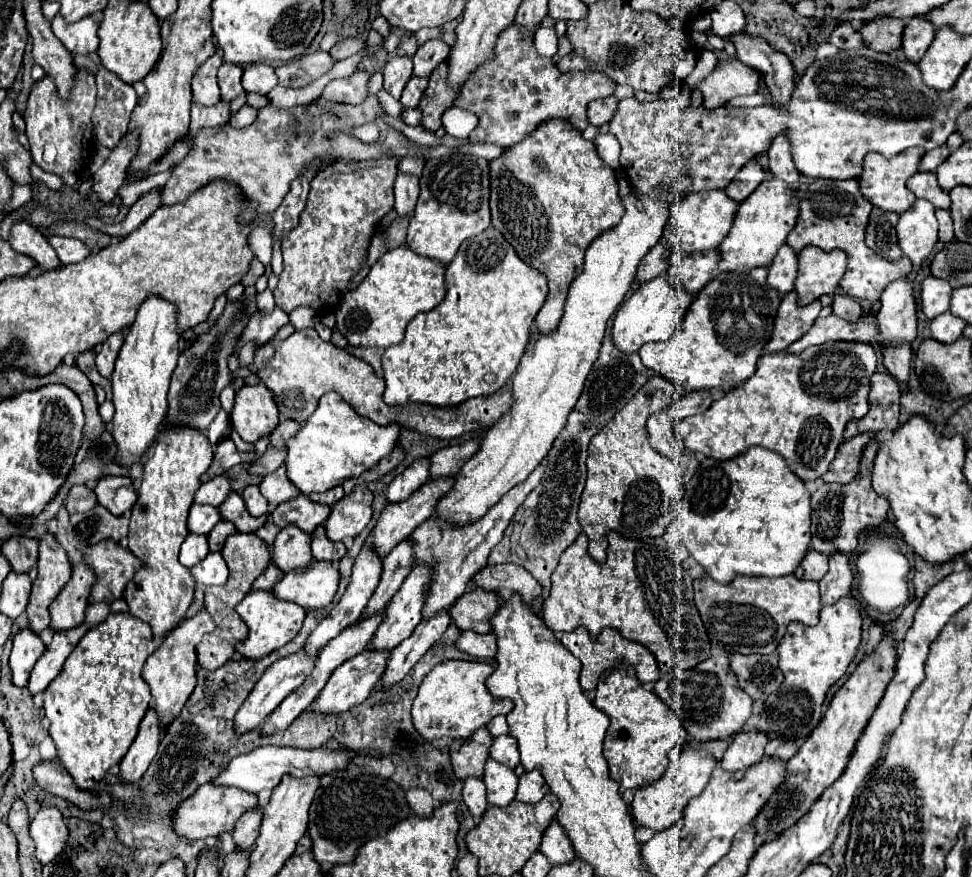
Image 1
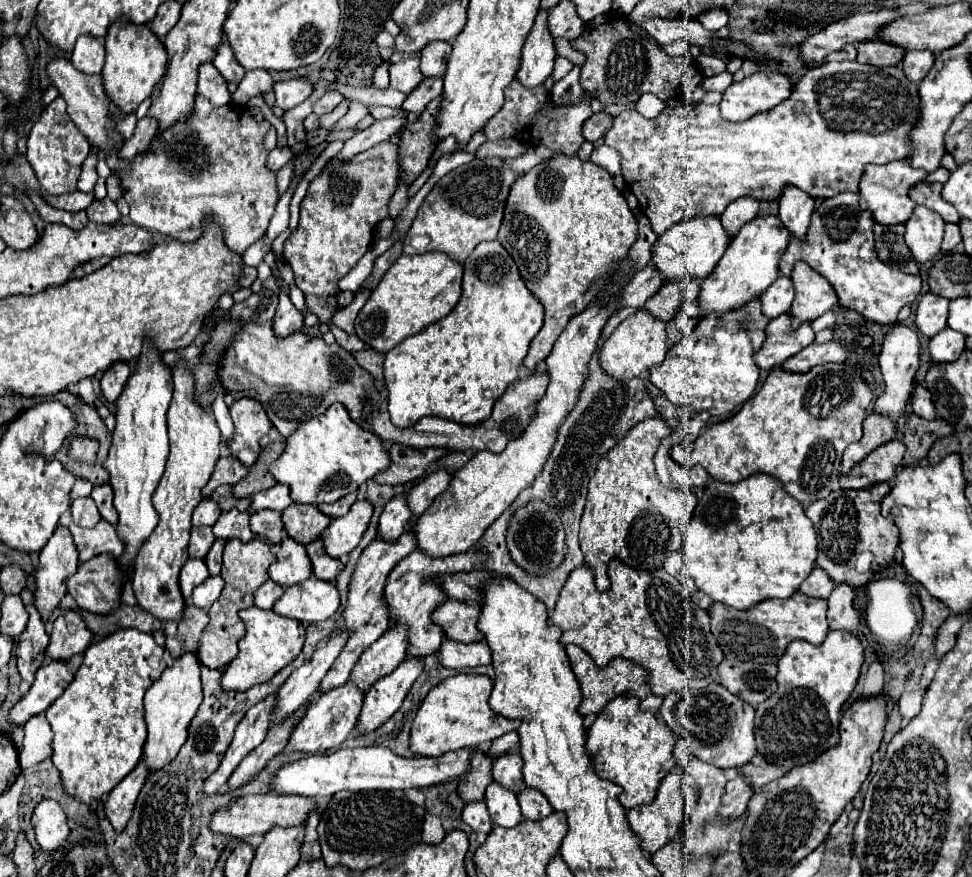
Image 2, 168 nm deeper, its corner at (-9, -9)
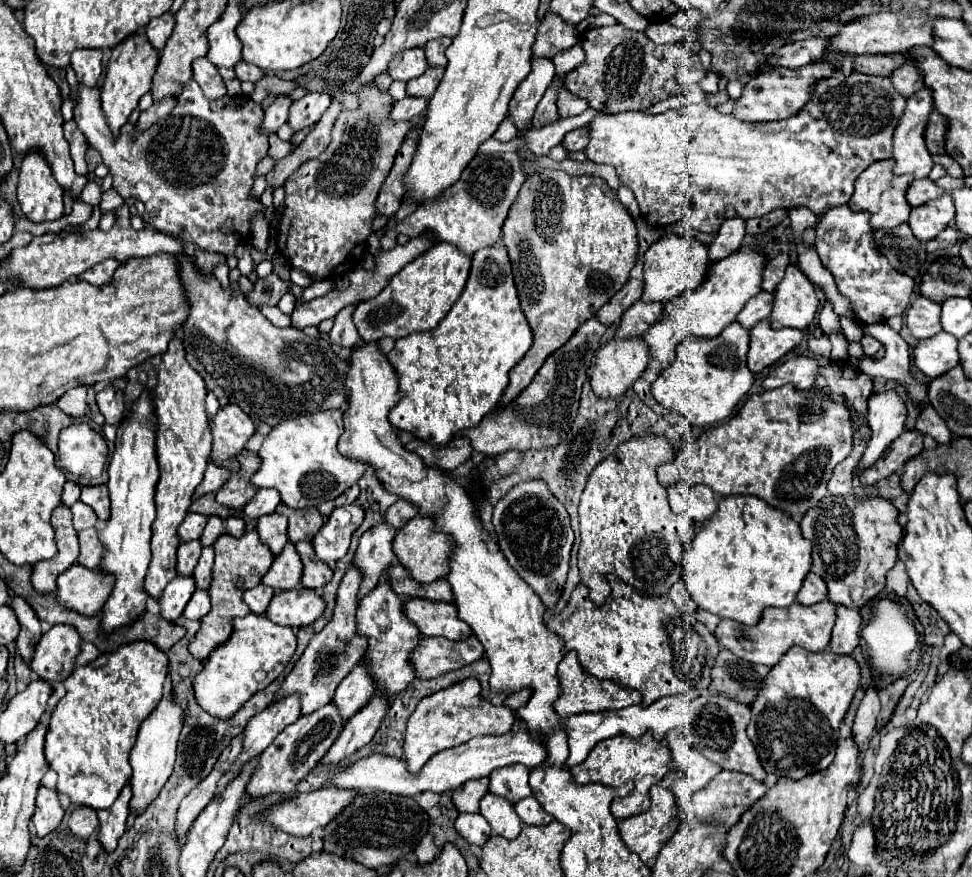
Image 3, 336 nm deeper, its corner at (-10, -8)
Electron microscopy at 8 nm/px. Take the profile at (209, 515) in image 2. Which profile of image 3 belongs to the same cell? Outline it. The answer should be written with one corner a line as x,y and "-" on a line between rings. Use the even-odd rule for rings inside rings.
188,514
184,518
184,522
178,526
178,540
182,544
190,542
190,540
198,540
206,522
208,522
208,518
202,516
202,514

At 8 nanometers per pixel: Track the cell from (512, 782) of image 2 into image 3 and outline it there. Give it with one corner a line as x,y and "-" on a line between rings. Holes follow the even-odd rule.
504,766
504,770
496,770
496,774
490,774
490,794
506,798
510,804
516,804
532,794
528,784
530,770
526,766

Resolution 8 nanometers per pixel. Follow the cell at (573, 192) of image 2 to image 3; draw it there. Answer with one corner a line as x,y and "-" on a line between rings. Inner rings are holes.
546,168
524,182
504,222
502,242
508,248
520,306
534,336
530,350
510,370
510,384
500,398
500,406
506,406
532,382
544,360
630,280
638,232
632,216
604,180
572,178
562,170

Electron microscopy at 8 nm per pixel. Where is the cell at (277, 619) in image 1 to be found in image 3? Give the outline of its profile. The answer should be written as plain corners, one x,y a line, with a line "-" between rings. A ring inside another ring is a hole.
264,584
244,592
244,602
254,614
234,618
230,638
210,652
204,670
198,672
192,680
196,704
220,720
234,718
234,714
248,702
250,696
264,690
272,680
276,680
296,650
296,636
290,628
276,626
266,616
258,616
266,612
272,596
274,590
268,590
268,586

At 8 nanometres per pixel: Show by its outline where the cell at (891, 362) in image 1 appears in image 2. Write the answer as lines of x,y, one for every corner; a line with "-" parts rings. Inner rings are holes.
913,383
913,393
911,393
911,405
913,405
913,411
923,417
923,419
935,419
935,407
933,407
933,401
931,401
931,393
921,387
919,383

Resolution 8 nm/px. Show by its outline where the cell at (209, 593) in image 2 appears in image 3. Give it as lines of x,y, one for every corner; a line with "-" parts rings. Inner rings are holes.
196,590
190,598
190,602
186,604
184,608
184,618
188,620
202,620
206,614
210,612
210,598
208,598
208,592
204,590

